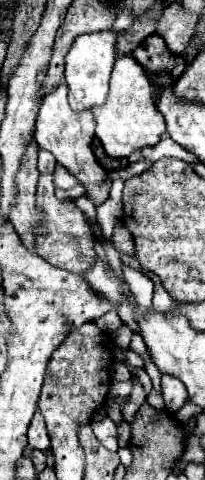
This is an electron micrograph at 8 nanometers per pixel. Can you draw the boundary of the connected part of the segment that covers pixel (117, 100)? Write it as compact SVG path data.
M130 54L116 58L116 66L110 78L108 98L102 106L92 108L92 114L96 118L96 138L102 142L106 154L112 156L106 158L104 154L100 154L100 162L108 172L114 168L122 168L124 160L114 160L114 158L126 158L136 148L154 146L166 134L164 118L154 102L152 84L148 84L148 74L144 72L144 68L140 68L140 64L136 64L136 60L132 60Z

